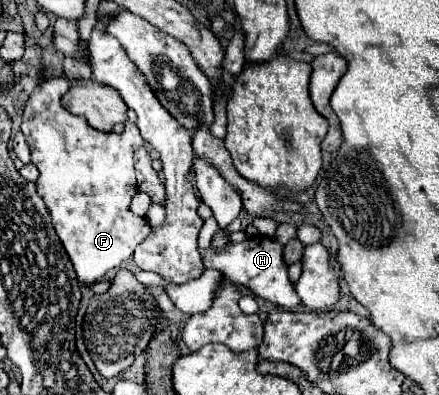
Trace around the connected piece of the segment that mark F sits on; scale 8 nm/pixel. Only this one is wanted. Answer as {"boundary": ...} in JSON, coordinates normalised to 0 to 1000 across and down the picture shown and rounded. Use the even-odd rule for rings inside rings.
{"boundary":[[[146,192],[87,213],[82,233],[96,233],[100,248],[82,263],[59,258],[50,334],[73,385],[73,415],[91,430],[82,481],[118,547],[123,582],[169,668],[178,709],[205,719],[292,658],[346,582],[333,552],[296,532],[296,506],[314,486],[305,380],[333,359],[296,324],[273,339],[237,339],[214,329],[196,299],[159,289],[141,268],[141,243],[155,228],[159,208]]]}

